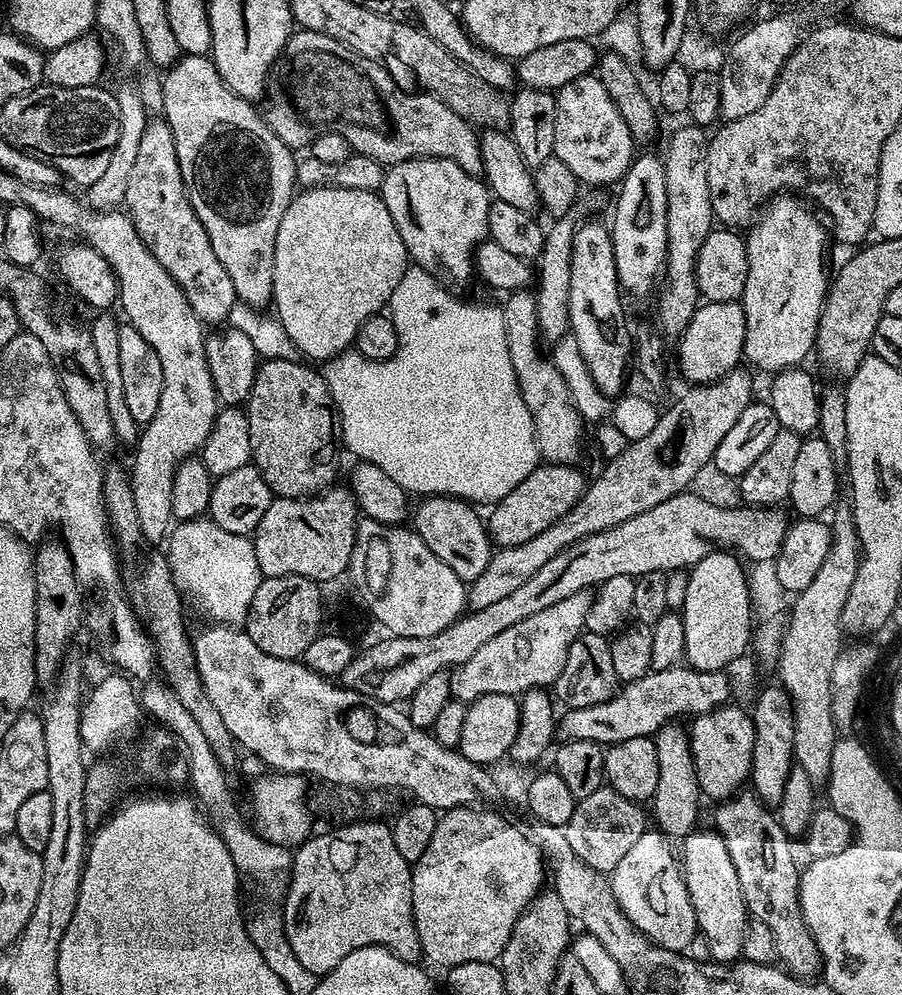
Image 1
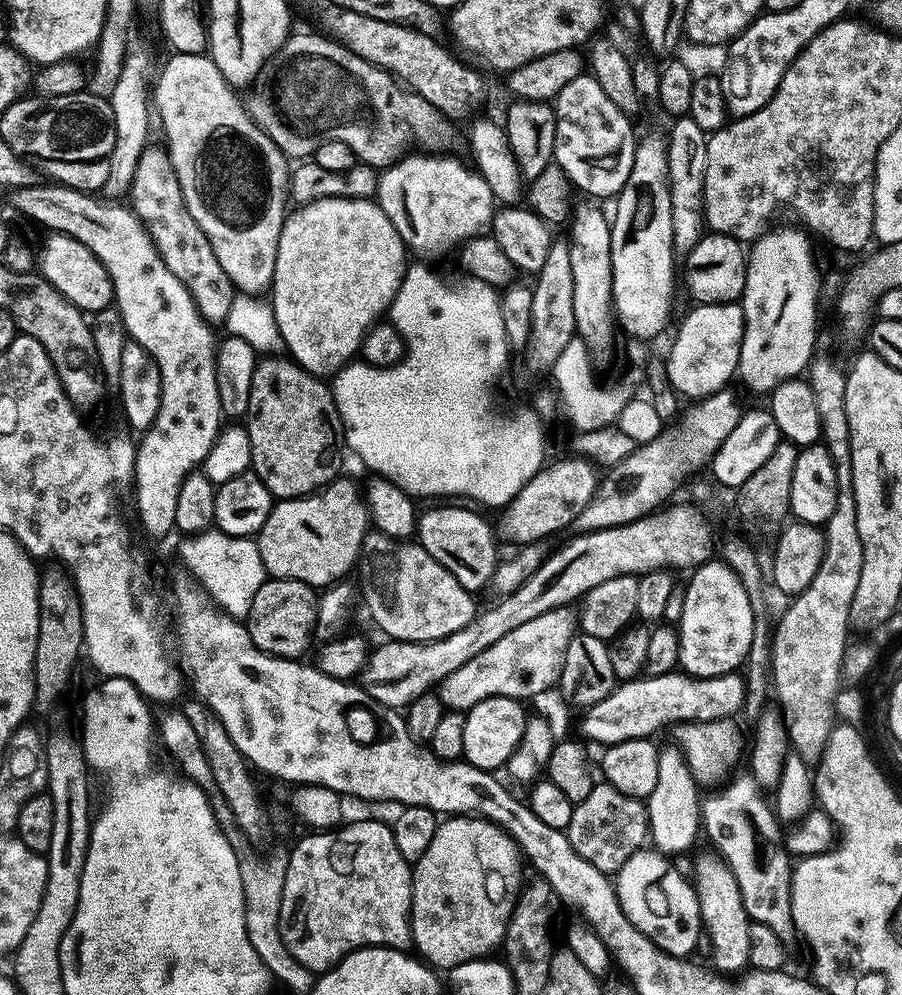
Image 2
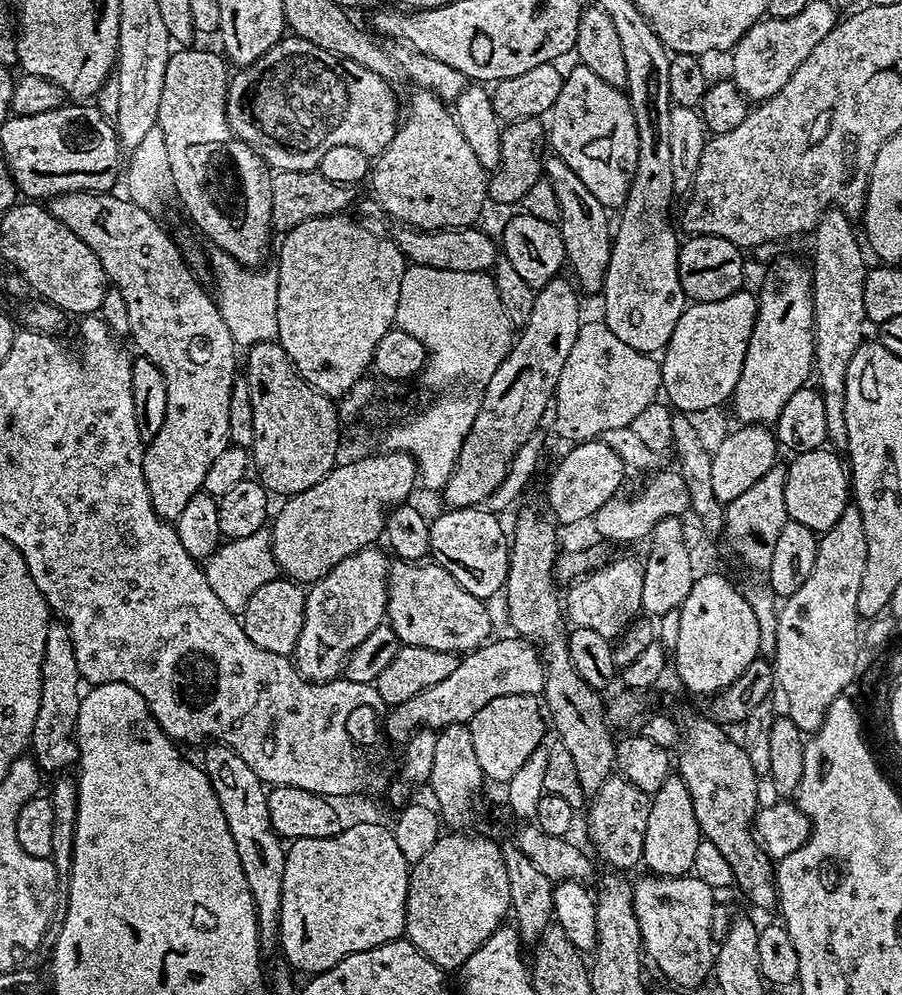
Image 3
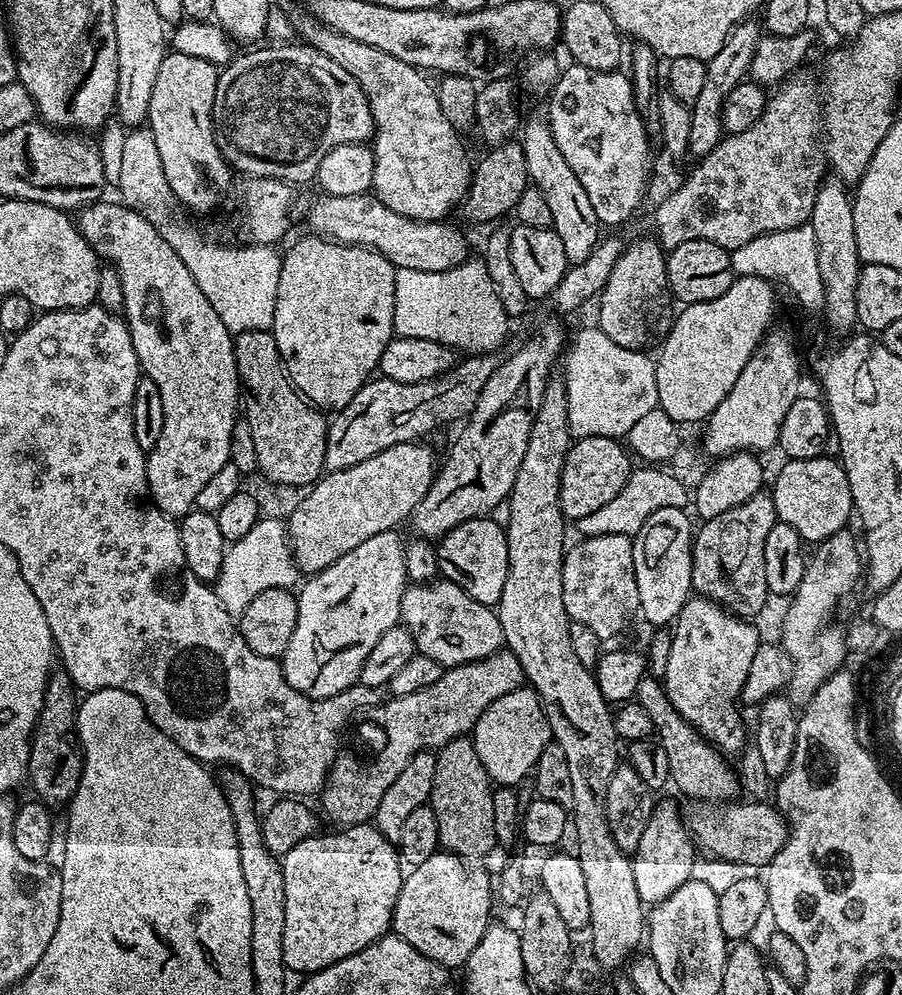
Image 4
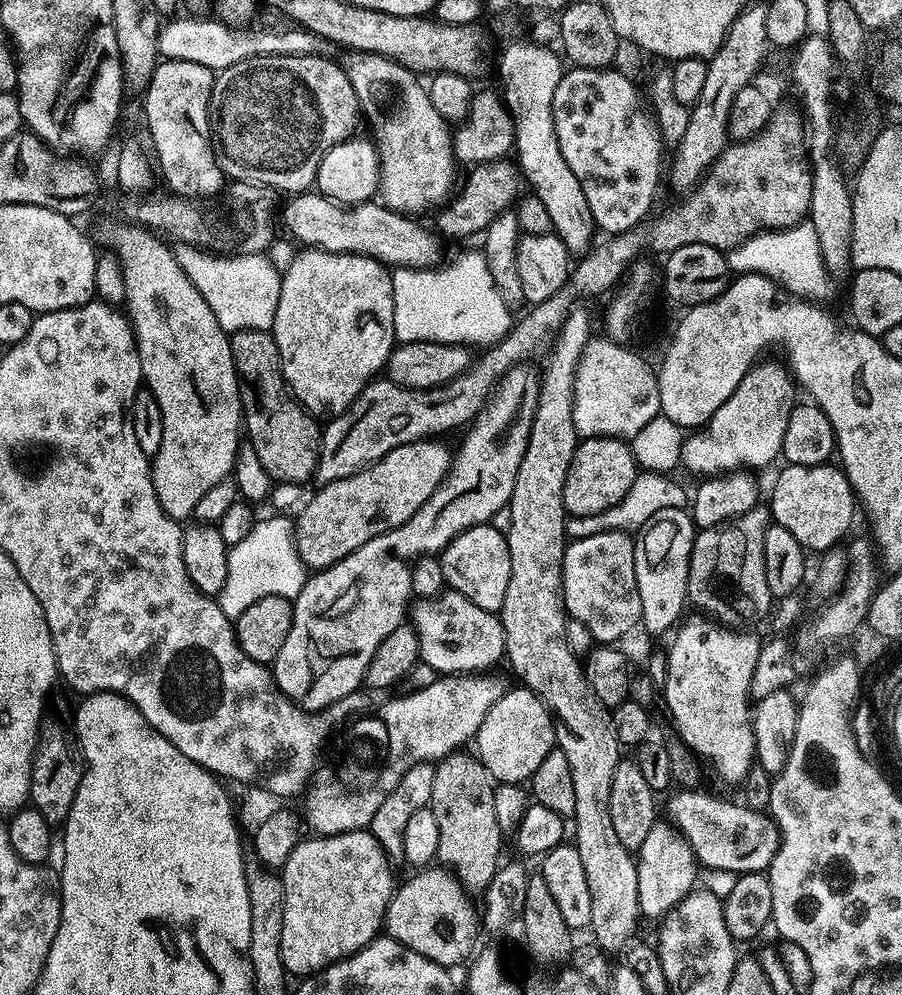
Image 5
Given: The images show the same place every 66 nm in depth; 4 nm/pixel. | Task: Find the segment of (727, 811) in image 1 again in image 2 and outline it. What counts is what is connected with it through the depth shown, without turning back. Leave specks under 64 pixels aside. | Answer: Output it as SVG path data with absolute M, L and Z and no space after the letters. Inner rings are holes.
M750 772L736 775L718 792L701 801L701 825L718 848L738 888L753 923L770 926L782 938L792 932L792 862L782 842L782 828L773 807L762 798L763 789Z

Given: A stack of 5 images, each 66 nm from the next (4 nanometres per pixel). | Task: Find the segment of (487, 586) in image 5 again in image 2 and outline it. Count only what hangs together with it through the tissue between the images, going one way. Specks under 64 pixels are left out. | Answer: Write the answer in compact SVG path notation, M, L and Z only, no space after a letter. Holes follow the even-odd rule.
M432 508L418 516L418 543L470 593L493 583L498 563L496 536L492 528L476 512L468 508Z

